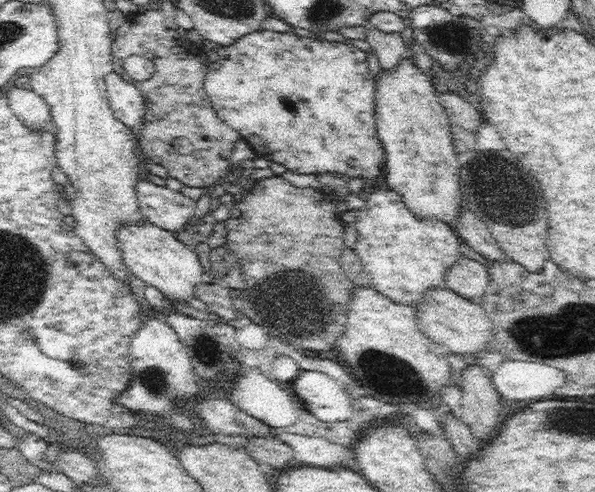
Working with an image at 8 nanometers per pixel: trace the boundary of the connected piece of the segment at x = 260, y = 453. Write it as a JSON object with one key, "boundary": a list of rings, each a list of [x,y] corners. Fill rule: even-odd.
{"boundary":[[[274,435],[249,437],[244,447],[253,459],[266,462],[277,470],[281,471],[295,466],[293,453],[289,445],[282,443]]]}

